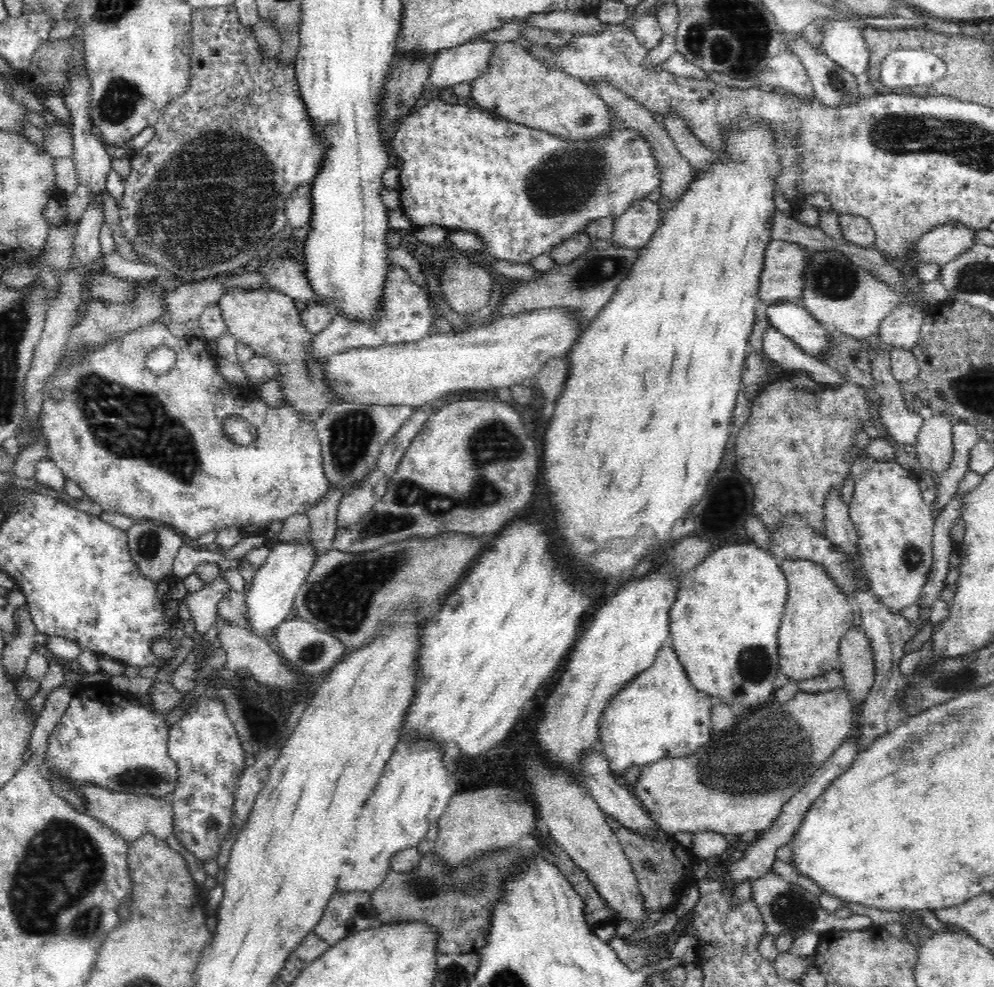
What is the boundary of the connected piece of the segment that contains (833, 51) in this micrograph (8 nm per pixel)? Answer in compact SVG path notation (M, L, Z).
M819 20L824 31L824 54L855 77L867 72L870 51L862 31L842 20Z

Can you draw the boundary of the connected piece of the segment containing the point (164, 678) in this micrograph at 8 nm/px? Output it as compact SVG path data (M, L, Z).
M193 618L185 625L185 634L180 641L183 648L177 653L174 660L174 664L170 664L168 668L161 668L161 670L155 676L156 682L152 686L150 694L152 695L154 711L162 714L167 714L169 711L179 707L183 702L186 693L178 692L173 688L170 680L170 675L173 674L179 667L182 666L182 662L186 660L191 646L193 645L192 635L195 632L195 624Z

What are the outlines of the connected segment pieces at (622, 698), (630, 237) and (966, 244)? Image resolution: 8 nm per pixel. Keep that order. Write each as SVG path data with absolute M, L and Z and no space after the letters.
M667 642L656 653L656 660L652 666L641 671L636 678L624 683L601 711L598 727L599 744L608 759L610 771L620 778L629 767L644 768L663 758L676 758L695 753L699 746L706 744L715 736L710 722L712 707L711 696L701 692L692 684L676 650Z
M640 199L632 202L625 210L624 214L614 219L614 232L612 232L611 240L608 240L611 246L616 248L627 248L628 250L641 249L652 233L660 224L660 209L657 201Z
M950 222L933 228L918 238L916 251L919 254L919 264L945 265L956 260L958 256L976 246L978 232L976 228L971 228L962 222Z

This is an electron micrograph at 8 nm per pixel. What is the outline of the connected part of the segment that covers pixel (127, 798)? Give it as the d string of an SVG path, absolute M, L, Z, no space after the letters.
M55 781L56 794L66 799L72 808L87 814L108 828L115 830L126 843L131 843L143 834L152 833L159 839L166 839L173 833L173 802L168 796L153 797L130 793L113 793L99 786L82 786L80 790L69 790L63 781Z

